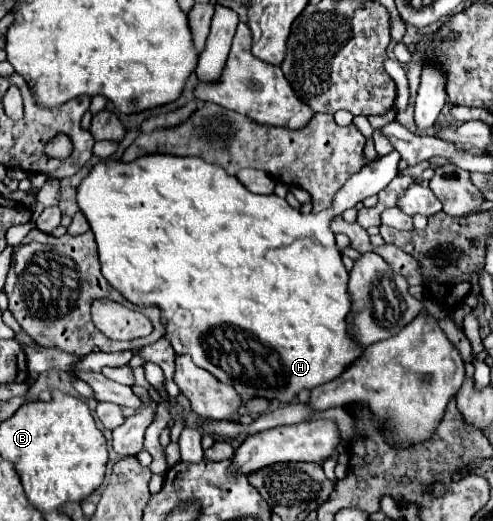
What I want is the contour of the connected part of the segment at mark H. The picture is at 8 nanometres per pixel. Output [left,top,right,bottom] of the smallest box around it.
[77,151,401,403]

